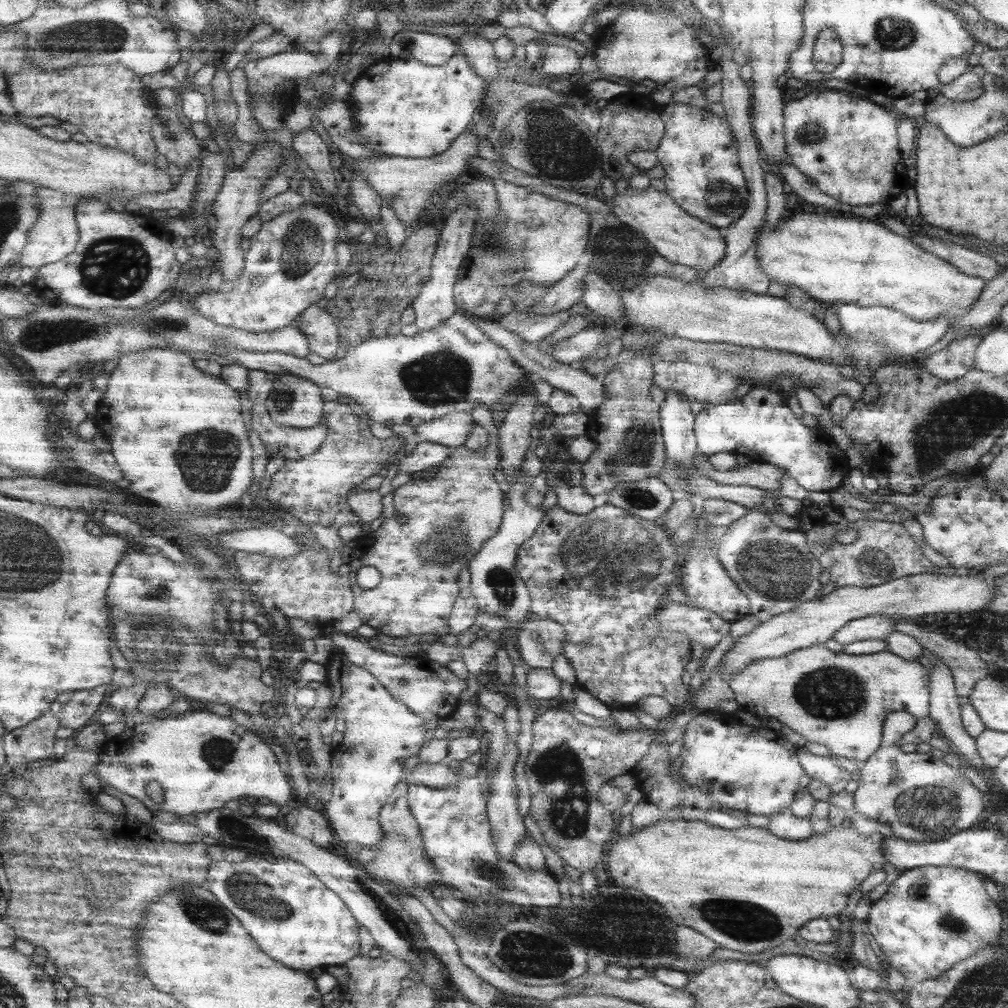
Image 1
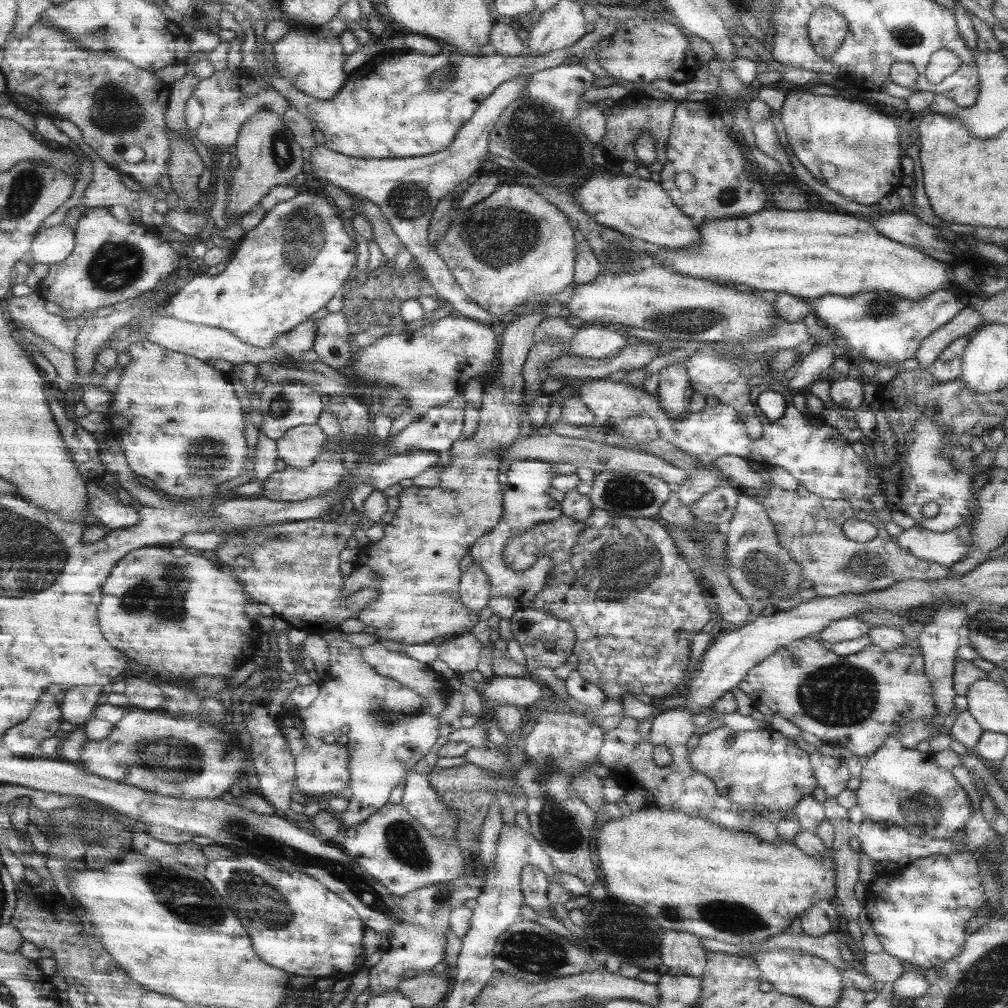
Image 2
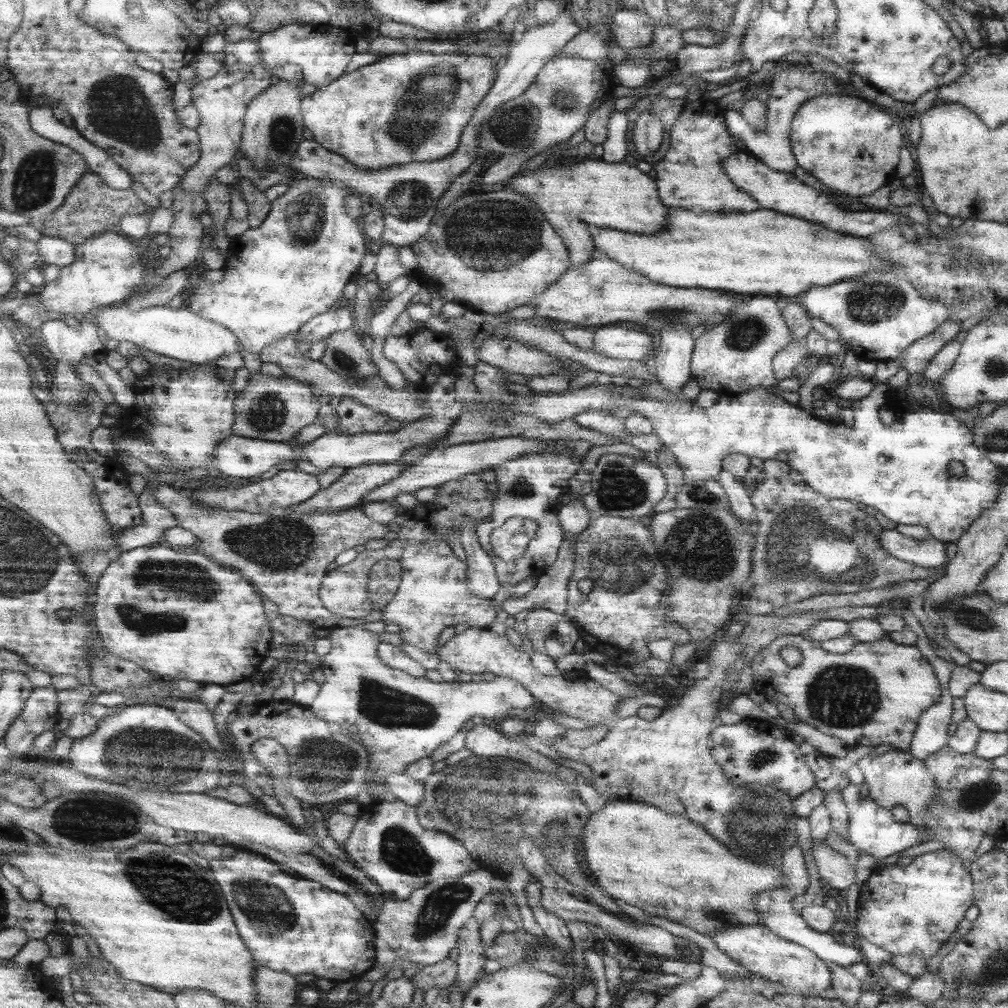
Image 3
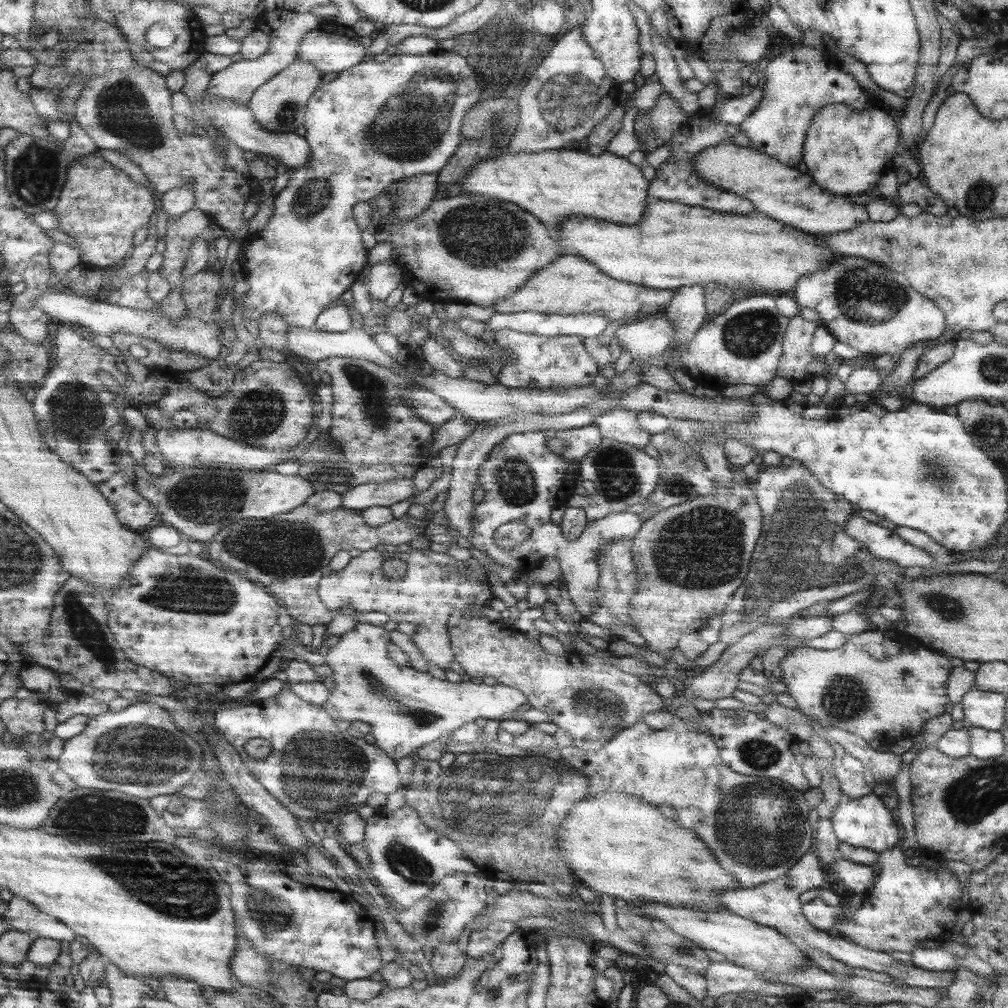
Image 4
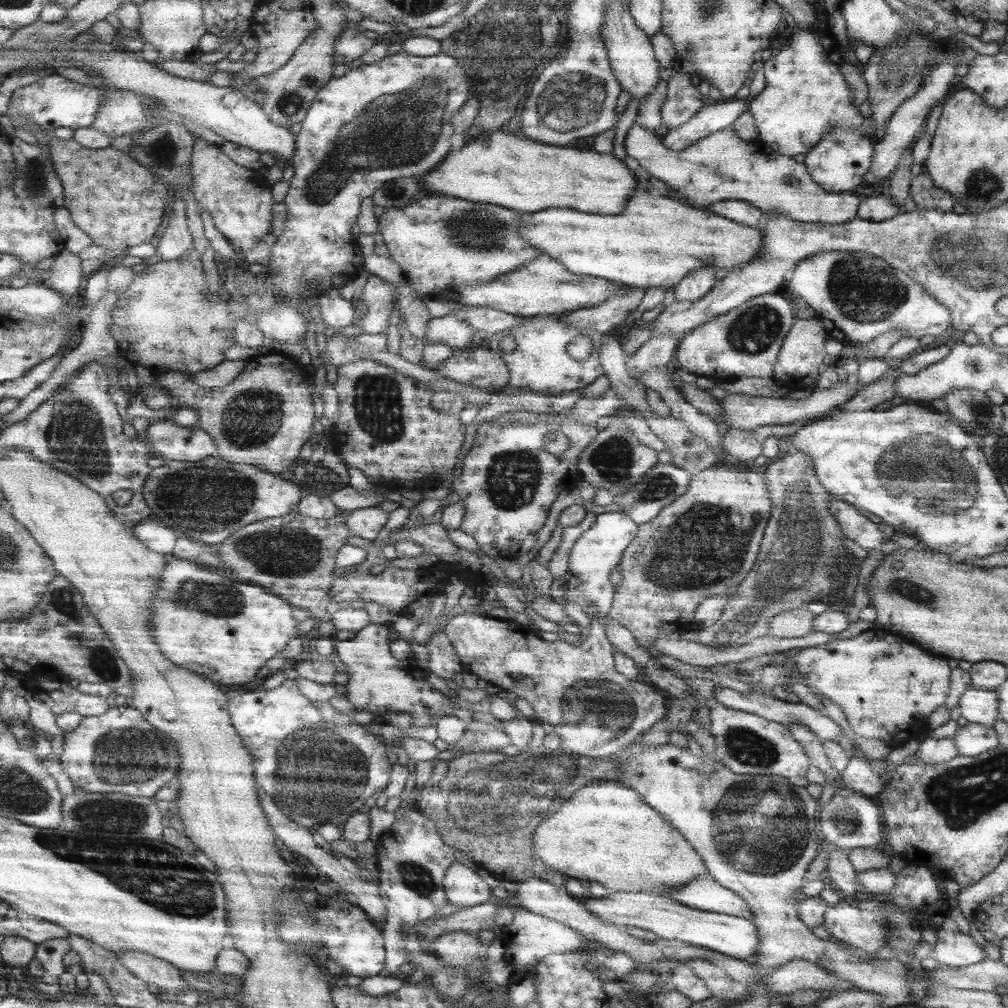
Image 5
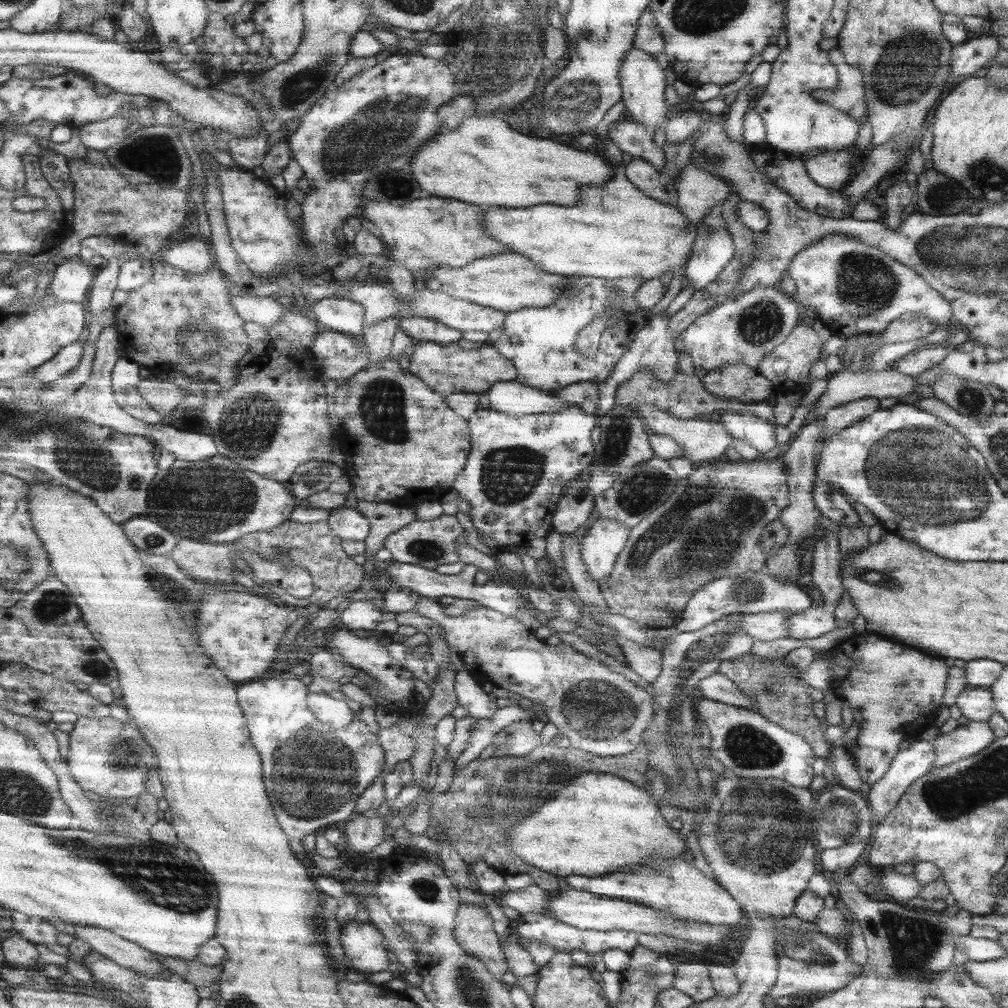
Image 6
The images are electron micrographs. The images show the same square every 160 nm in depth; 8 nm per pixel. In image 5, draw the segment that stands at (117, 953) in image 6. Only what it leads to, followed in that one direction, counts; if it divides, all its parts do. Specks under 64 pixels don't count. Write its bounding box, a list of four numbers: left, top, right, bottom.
[117,950,191,994]

